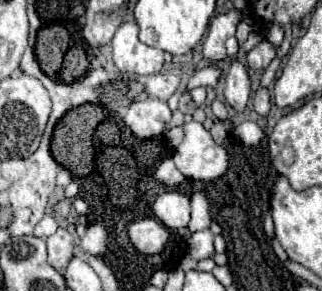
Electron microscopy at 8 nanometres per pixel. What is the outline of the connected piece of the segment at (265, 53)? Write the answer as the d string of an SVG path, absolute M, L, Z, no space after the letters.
M263 41L253 51L247 53L247 67L255 71L263 71L273 57L275 57L275 47L269 41Z

